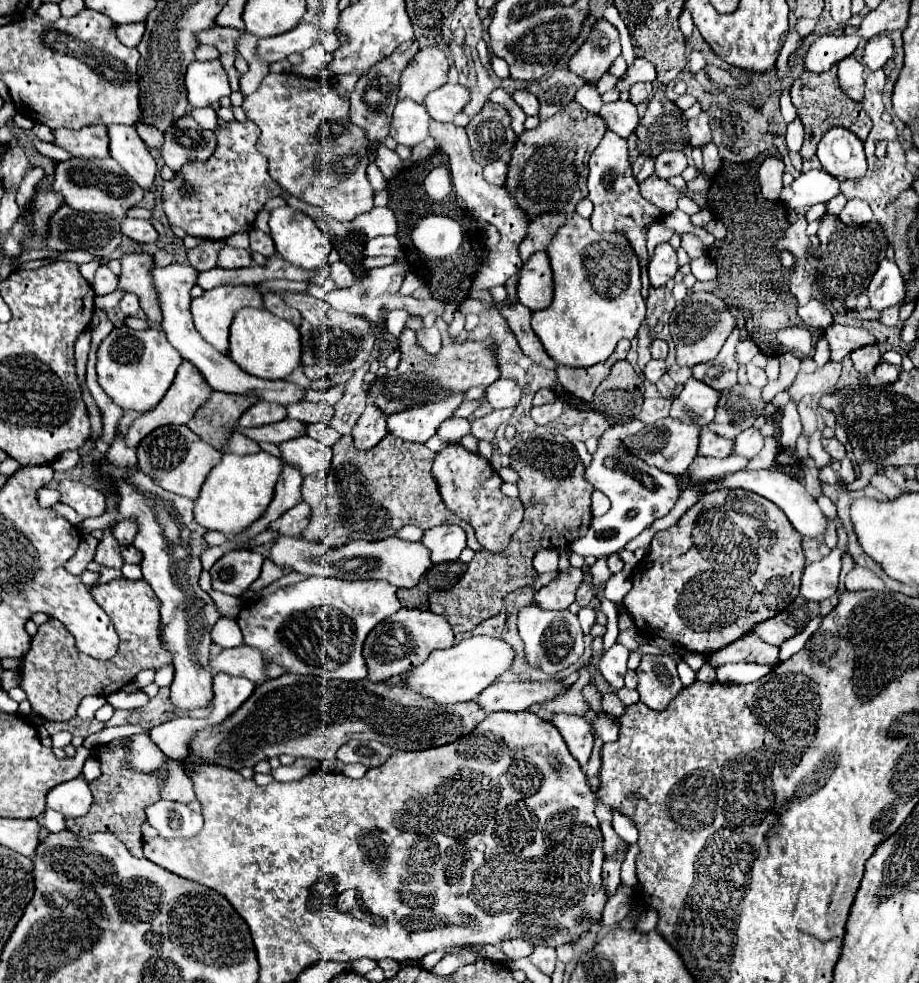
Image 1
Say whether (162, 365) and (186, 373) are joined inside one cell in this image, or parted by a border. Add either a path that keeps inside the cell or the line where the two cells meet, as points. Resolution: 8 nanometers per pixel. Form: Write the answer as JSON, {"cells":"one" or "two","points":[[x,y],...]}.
{"cells":"two","points":[[140,414],[151,411],[161,402],[161,399],[163,399],[165,393],[167,393],[175,380],[177,367],[181,364],[182,359]]}

